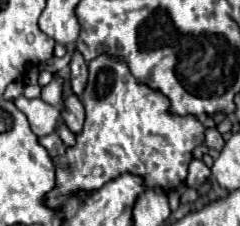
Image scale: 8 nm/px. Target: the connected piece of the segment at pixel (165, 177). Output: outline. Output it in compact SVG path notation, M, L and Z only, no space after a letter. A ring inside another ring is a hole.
M99 55L89 63L89 81L81 101L85 105L83 129L75 135L73 147L53 157L57 183L45 195L49 209L61 209L79 191L91 195L123 173L141 177L147 189L161 193L181 189L187 177L187 163L193 159L193 149L205 139L205 127L197 117L171 115L165 95L137 83L125 61L109 55Z

